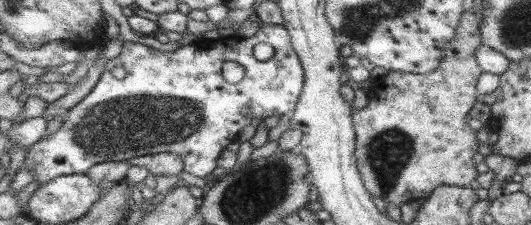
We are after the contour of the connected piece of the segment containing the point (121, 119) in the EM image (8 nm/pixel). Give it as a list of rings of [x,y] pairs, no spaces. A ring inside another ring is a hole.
[[[262,24],[259,33],[251,38],[201,38],[197,43],[175,52],[159,52],[139,43],[123,44],[122,53],[105,66],[105,74],[93,92],[68,112],[63,128],[28,149],[22,168],[36,175],[39,186],[63,175],[88,175],[89,170],[99,164],[130,162],[133,158],[162,153],[181,155],[187,173],[205,178],[218,167],[225,149],[234,142],[240,142],[239,134],[247,128],[247,124],[255,124],[269,116],[293,114],[303,95],[306,72],[292,44],[292,36],[283,25]],[[261,43],[271,45],[275,50],[274,56],[265,62],[259,62],[253,54],[253,48]],[[229,61],[244,68],[244,78],[237,84],[229,84],[223,78],[223,64]],[[119,67],[126,72],[121,80],[113,76],[113,68]],[[243,106],[249,107],[251,112],[246,115],[240,113]]]

